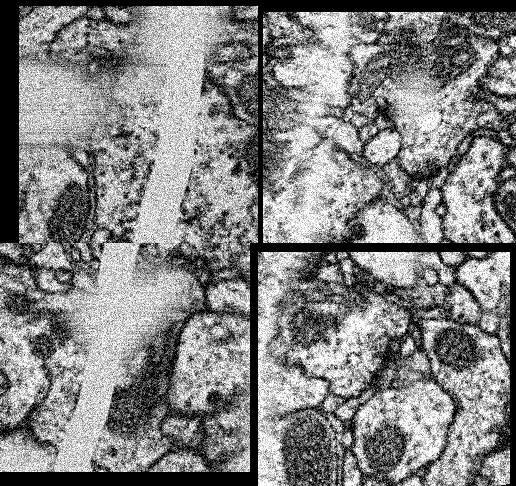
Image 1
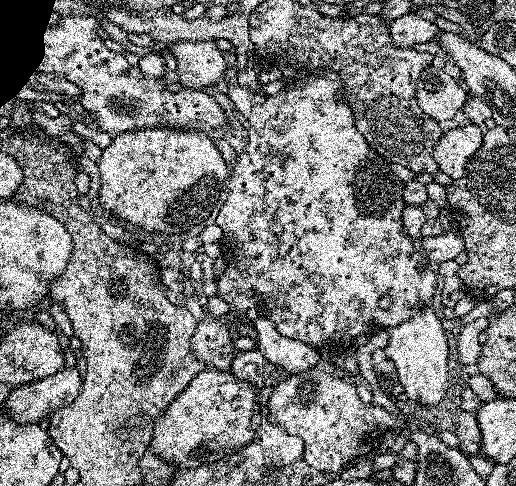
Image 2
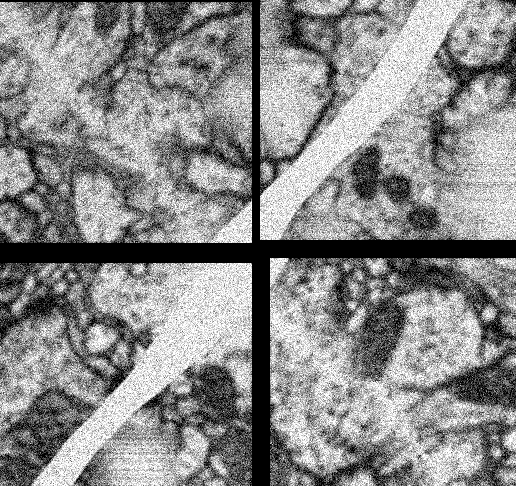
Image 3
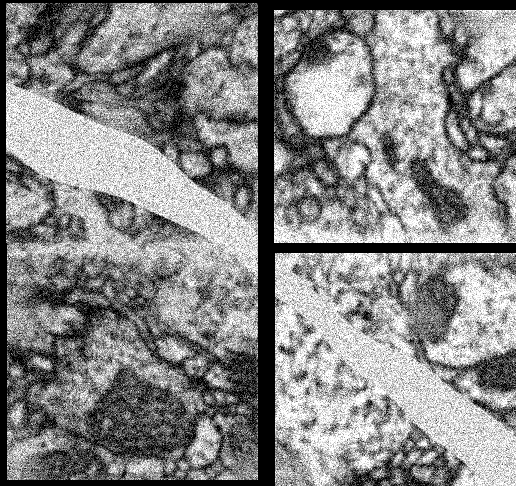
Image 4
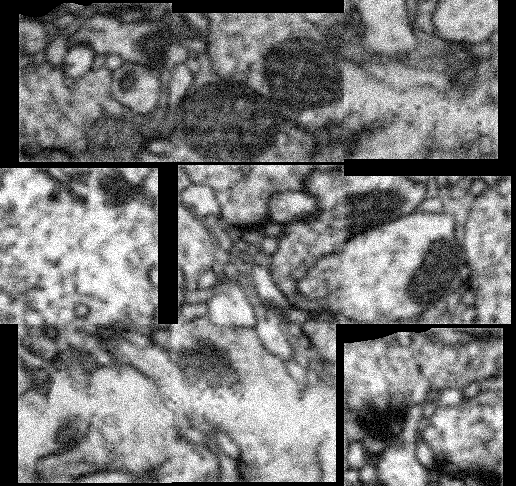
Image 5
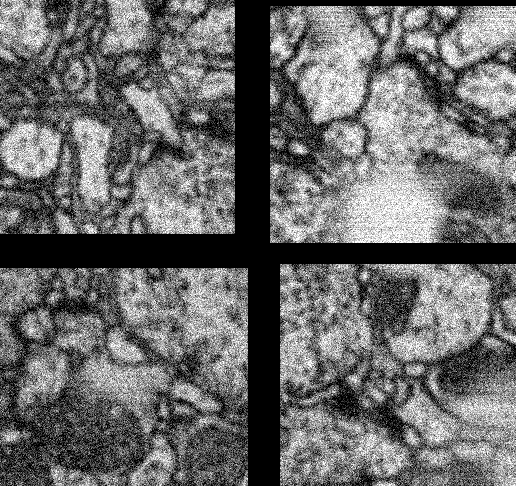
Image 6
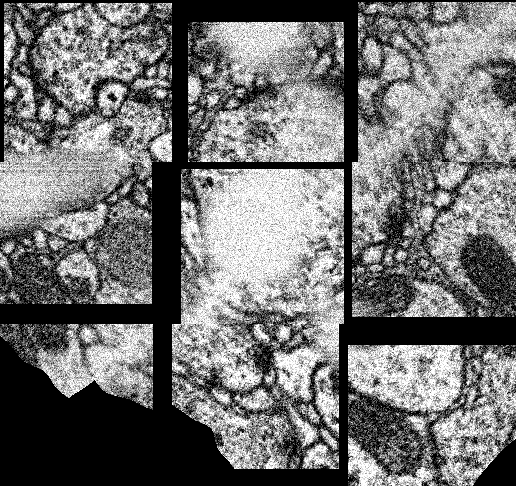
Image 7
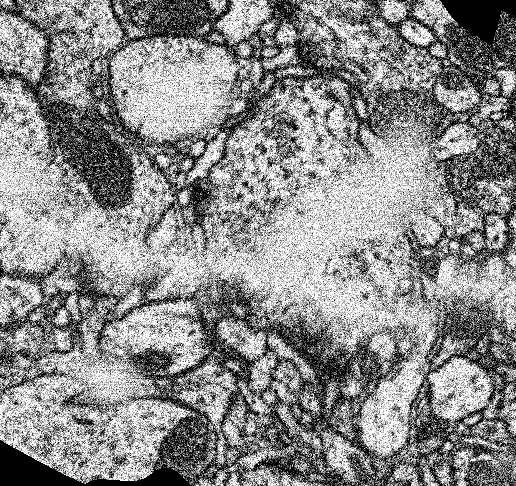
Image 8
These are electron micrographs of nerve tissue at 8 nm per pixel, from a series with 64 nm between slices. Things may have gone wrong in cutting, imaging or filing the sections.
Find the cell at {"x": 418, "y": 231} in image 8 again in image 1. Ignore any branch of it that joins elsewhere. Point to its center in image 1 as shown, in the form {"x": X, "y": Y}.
{"x": 381, "y": 149}

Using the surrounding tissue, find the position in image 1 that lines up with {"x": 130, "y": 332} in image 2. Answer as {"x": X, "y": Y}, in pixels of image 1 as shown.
{"x": 43, "y": 340}

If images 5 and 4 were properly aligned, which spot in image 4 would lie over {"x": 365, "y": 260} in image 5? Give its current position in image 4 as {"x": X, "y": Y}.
{"x": 502, "y": 321}

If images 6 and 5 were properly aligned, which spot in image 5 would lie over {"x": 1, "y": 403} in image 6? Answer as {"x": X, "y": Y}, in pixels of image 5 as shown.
{"x": 316, "y": 147}

